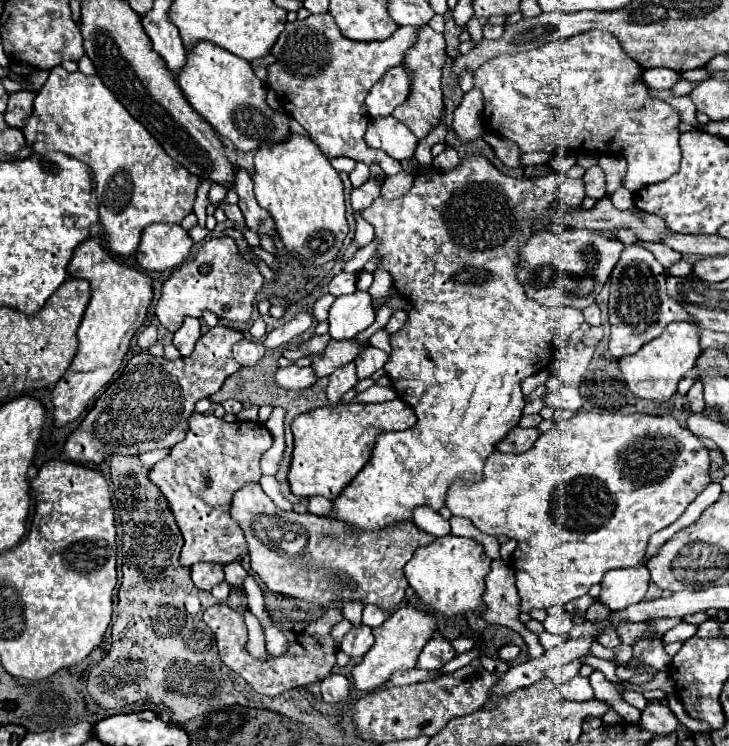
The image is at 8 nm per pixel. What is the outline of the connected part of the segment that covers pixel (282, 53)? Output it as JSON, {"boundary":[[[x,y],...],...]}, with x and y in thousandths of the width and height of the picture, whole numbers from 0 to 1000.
{"boundary":[[[451,17],[391,31],[391,42],[372,66],[380,82],[366,92],[369,117],[380,125],[385,143],[427,181],[429,192],[438,194],[449,210],[473,208],[503,221],[520,218],[531,235],[545,235],[553,229],[547,216],[501,194],[498,184],[506,168],[501,130],[536,90],[550,84],[553,71],[569,55],[572,39],[575,36],[547,36],[542,47],[528,55],[498,58],[471,50]]]}

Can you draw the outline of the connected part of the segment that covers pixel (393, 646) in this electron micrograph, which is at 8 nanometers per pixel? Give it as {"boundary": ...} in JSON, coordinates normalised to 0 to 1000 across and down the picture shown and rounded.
{"boundary":[[[567,814],[545,816],[523,840],[512,843],[514,865],[498,878],[498,886],[484,894],[481,905],[484,905],[487,926],[498,932],[512,929],[536,910],[539,899],[567,897],[572,889],[572,878],[578,875],[583,862],[591,857],[594,846],[597,846],[597,827],[586,824],[578,816],[567,816]]]}

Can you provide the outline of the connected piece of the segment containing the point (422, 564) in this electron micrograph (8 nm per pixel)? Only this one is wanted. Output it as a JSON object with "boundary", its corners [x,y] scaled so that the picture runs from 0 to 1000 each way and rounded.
{"boundary":[[[610,717],[602,720],[594,733],[575,733],[572,744],[558,755],[556,771],[580,814],[605,822],[610,830],[627,832],[643,819],[654,819],[660,824],[668,816],[663,795],[671,757],[674,749],[665,744],[660,728],[641,720]]]}

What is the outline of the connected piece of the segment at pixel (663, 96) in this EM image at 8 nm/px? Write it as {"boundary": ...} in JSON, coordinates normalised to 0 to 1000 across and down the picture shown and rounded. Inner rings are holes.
{"boundary":[[[893,119],[893,127],[898,133],[907,133],[907,135],[915,135],[920,143],[926,143],[926,149],[934,154],[934,162],[945,165],[945,168],[956,172],[960,165],[953,160],[953,141],[945,135],[942,127],[937,130],[926,130],[920,122],[909,122],[909,119]]]}

